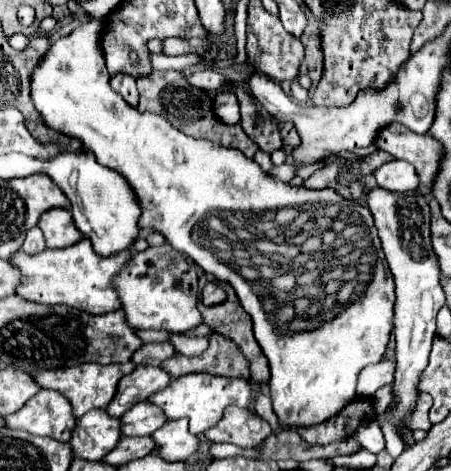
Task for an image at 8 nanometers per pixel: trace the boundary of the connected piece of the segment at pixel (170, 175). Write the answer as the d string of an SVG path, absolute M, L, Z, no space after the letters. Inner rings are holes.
M92 20L68 36L58 38L50 46L38 68L34 68L34 76L30 78L30 94L38 114L56 132L78 138L88 150L96 154L100 164L110 166L126 180L130 180L142 206L142 228L154 226L152 230L164 234L164 238L178 252L190 256L198 266L214 274L218 280L232 284L242 306L252 316L254 336L270 362L270 400L280 426L302 428L330 420L346 404L350 404L350 400L356 398L356 382L360 370L384 358L392 330L390 316L394 308L394 284L388 268L384 268L384 252L370 210L352 200L344 200L332 188L292 188L286 182L270 178L254 160L246 158L238 150L222 148L208 140L190 138L170 126L168 120L164 120L160 114L138 112L134 106L126 104L126 100L122 100L122 96L118 96L118 92L114 92L110 86L100 30L100 20ZM338 204L342 204L344 210L358 214L362 220L354 224L346 224L342 220L340 224L342 208ZM284 208L292 212L292 220L282 224L276 220L276 214ZM214 210L226 212L220 212L220 222L206 222L206 216L214 216ZM316 220L334 222L316 224Z

